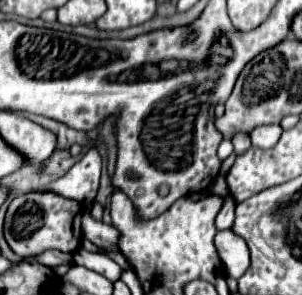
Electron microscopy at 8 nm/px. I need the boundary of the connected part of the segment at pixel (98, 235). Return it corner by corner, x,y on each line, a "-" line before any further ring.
88,211
82,215
82,235
100,249
118,249
118,233
112,225
96,221

